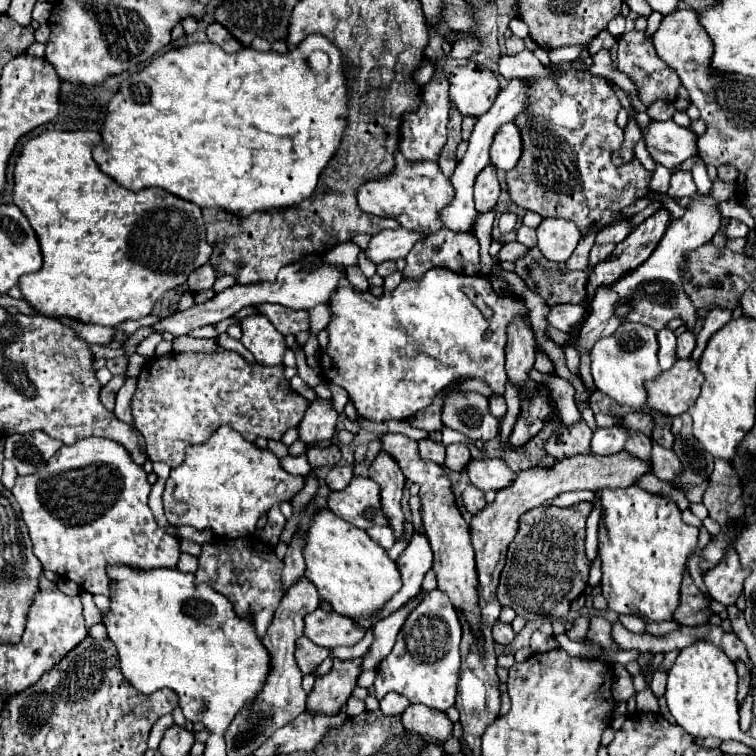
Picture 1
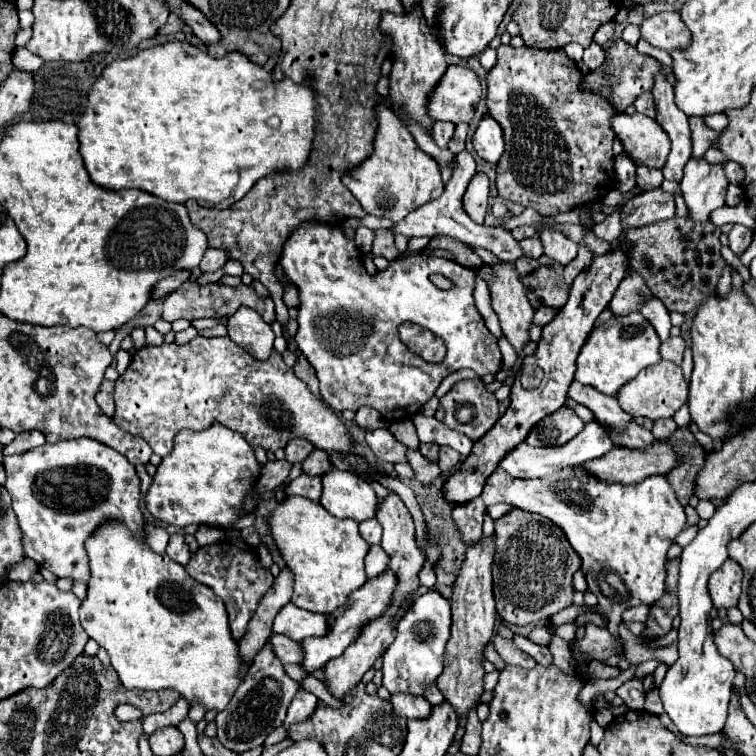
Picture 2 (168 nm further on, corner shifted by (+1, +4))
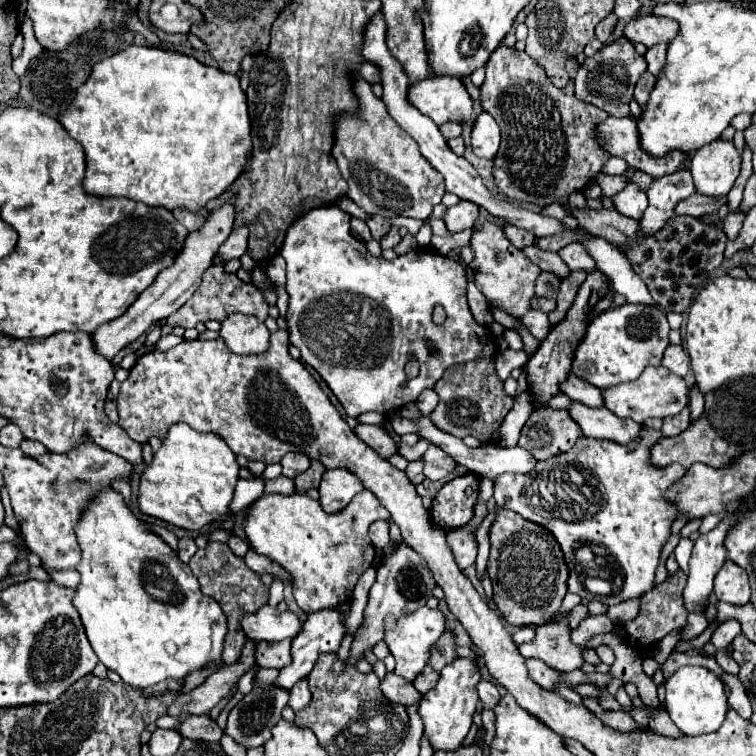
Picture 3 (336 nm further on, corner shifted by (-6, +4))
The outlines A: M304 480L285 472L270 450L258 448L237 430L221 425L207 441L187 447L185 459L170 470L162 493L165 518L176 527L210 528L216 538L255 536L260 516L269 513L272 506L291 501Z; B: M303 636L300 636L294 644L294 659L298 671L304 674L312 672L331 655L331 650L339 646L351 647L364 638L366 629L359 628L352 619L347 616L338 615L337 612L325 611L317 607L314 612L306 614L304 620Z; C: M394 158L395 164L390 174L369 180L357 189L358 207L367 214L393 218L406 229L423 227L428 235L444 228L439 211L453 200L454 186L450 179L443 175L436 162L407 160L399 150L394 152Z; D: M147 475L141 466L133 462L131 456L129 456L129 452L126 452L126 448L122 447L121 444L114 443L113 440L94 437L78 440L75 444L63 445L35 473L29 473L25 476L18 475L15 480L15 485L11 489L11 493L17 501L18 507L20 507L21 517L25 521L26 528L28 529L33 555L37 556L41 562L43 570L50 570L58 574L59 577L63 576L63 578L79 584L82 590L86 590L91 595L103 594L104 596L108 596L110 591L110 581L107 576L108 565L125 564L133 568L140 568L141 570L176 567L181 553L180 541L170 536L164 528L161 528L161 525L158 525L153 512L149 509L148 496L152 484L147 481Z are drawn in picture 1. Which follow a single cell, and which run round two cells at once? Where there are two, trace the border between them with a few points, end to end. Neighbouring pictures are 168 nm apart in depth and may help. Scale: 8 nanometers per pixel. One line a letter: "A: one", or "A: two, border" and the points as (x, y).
A: one
B: two, border (304, 636), (317, 644), (330, 650)
C: one
D: one

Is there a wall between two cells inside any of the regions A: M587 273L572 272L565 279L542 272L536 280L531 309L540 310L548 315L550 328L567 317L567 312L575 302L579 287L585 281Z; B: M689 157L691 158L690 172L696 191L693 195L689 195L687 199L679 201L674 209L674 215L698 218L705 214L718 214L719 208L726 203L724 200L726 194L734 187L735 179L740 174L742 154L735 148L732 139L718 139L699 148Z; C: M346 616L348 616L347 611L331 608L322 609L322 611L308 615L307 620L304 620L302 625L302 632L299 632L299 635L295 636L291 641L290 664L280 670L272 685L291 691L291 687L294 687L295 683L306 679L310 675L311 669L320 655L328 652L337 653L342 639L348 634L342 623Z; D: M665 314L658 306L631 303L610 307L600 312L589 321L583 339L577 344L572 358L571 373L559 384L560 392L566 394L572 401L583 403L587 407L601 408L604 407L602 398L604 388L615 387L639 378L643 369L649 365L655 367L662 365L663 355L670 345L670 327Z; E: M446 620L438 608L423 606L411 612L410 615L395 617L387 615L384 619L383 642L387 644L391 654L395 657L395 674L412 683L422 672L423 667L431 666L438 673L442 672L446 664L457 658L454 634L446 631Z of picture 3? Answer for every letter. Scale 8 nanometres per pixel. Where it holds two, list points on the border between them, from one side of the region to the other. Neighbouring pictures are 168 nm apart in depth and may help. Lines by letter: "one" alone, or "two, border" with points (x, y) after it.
A: two, border (562, 279), (556, 295), (555, 306), (548, 315)
B: two, border (695, 191), (709, 197), (721, 197), (723, 199)
C: one
D: two, border (571, 373), (573, 372), (588, 383), (592, 383), (601, 391)
E: two, border (445, 630), (429, 649), (428, 664)

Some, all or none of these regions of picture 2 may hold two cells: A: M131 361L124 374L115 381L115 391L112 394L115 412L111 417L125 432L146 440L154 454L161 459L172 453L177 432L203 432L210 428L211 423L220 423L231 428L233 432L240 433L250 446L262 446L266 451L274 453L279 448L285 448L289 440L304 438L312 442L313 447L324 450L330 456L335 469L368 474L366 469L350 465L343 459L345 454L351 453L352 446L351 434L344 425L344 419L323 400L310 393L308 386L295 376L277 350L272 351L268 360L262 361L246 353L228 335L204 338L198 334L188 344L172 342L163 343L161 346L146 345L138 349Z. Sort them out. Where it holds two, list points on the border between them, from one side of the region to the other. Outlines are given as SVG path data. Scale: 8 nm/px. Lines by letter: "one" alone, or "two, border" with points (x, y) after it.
A: one

